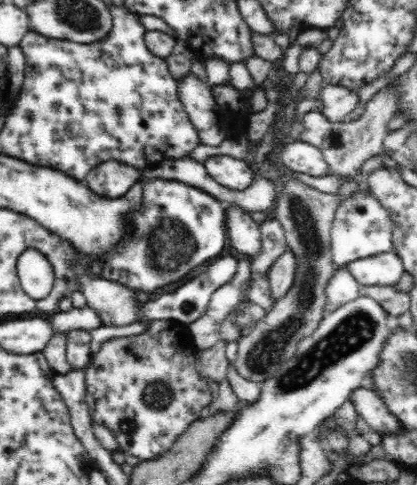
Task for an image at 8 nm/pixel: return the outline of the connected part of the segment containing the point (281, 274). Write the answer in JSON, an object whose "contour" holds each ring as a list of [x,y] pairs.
{"contour":[[[287,248],[267,271],[265,275],[269,280],[271,296],[277,301],[285,296],[285,293],[291,289],[293,279],[295,279],[295,269],[297,269],[297,260],[291,248]]]}

